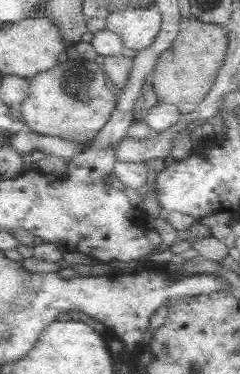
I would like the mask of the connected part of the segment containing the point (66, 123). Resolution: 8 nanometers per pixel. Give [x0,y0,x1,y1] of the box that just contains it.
[20,59,118,153]

